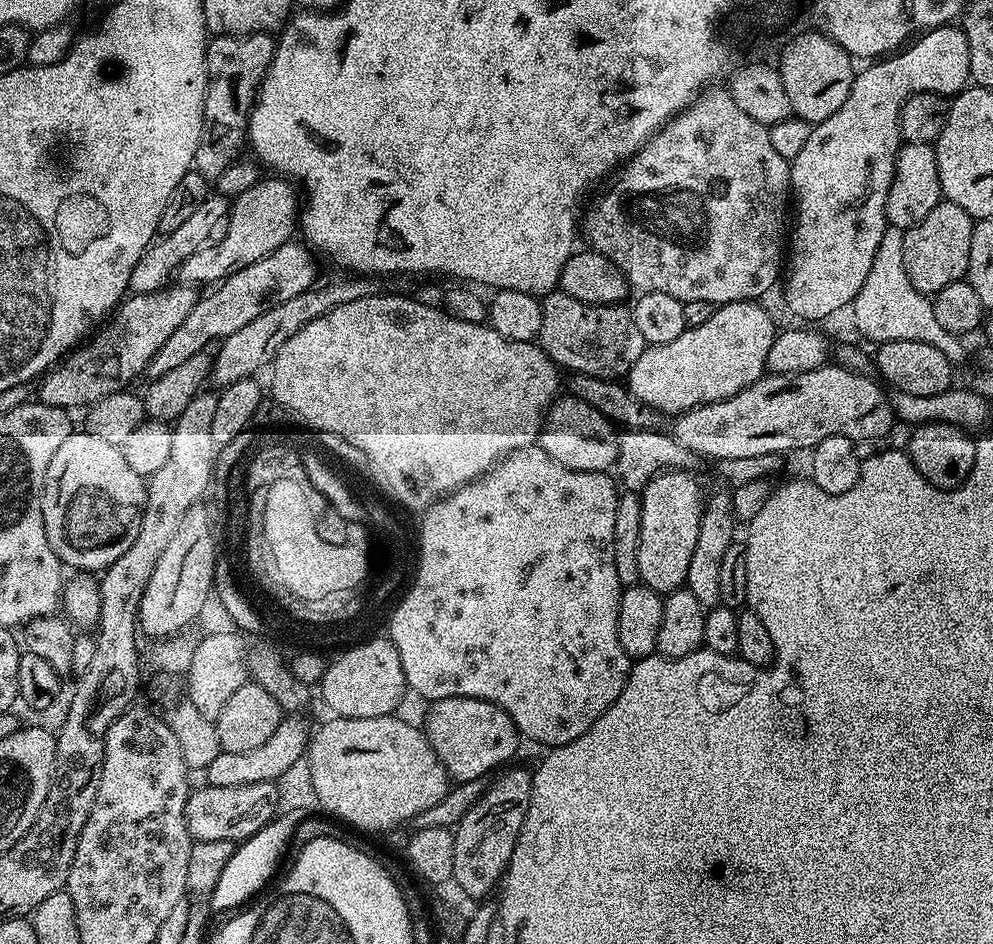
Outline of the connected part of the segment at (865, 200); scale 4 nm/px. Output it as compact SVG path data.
M945 26L943 28L930 28L927 32L917 35L915 39L911 41L902 51L899 51L896 55L889 55L887 58L881 59L879 62L872 62L869 68L864 68L855 73L854 79L852 81L852 85L850 86L850 94L846 94L846 102L842 102L842 106L840 107L833 116L830 118L826 118L825 120L820 121L819 124L813 127L812 133L810 134L810 138L806 138L806 146L802 146L802 151L799 152L798 158L794 158L790 161L790 192L794 197L794 208L796 204L796 233L791 233L790 236L790 247L786 252L786 275L782 280L782 288L784 284L784 304L789 308L790 311L793 312L794 315L797 316L797 321L800 322L816 322L812 320L824 320L827 316L832 316L835 312L840 312L849 307L852 303L852 299L858 294L858 290L862 290L862 282L866 282L866 274L870 274L870 266L874 266L874 258L878 254L878 250L880 249L880 243L882 242L882 238L884 237L884 229L889 227L888 219L886 218L886 198L888 197L888 191L890 190L890 182L894 178L894 166L896 165L896 154L900 151L902 147L902 141L900 139L900 111L902 110L902 106L907 102L909 96L913 96L914 94L922 94L923 92L929 92L930 94L934 94L935 96L942 96L945 98L955 97L957 94L964 91L966 85L970 80L970 48L968 43L966 42L966 34L964 33L963 27L960 26Z

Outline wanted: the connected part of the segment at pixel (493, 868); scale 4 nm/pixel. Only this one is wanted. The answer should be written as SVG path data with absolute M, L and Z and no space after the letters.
M526 771L508 772L496 785L489 787L480 800L469 812L462 817L460 823L454 828L454 866L452 867L452 880L468 896L473 896L473 901L480 902L488 896L501 883L502 877L508 870L508 863L512 857L514 846L520 837L520 827L526 818L526 810L532 793L532 778Z

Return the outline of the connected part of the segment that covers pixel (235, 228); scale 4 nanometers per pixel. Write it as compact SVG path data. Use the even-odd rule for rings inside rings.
M272 179L276 180L260 180L250 185L245 192L237 194L236 201L231 201L226 238L222 238L222 242L213 248L198 250L198 254L186 258L178 273L185 285L215 285L227 276L233 276L238 270L266 258L266 254L274 254L278 246L293 239L292 231L295 233L298 228L298 196L296 200L296 192L292 189L295 187L285 179Z

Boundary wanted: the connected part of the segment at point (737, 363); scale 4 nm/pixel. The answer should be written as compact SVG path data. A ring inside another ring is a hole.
M750 300L719 305L712 317L702 322L702 326L686 327L681 336L674 338L674 342L645 347L626 377L628 393L653 413L665 412L668 418L675 418L681 412L701 408L703 404L722 402L756 384L765 375L768 367L766 354L770 354L770 346L778 331L778 325L762 305Z

